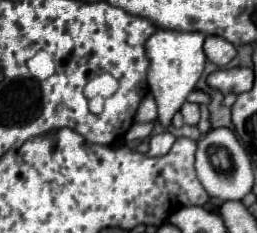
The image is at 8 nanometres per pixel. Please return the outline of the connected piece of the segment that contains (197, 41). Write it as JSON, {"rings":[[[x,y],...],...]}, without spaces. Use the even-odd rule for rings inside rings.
{"rings":[[[156,29],[156,33],[146,41],[146,57],[150,61],[148,67],[148,87],[158,105],[158,121],[166,127],[172,121],[172,115],[180,111],[182,103],[186,101],[188,93],[196,87],[206,55],[204,55],[204,33],[186,33],[186,31],[172,31],[172,29]]]}

